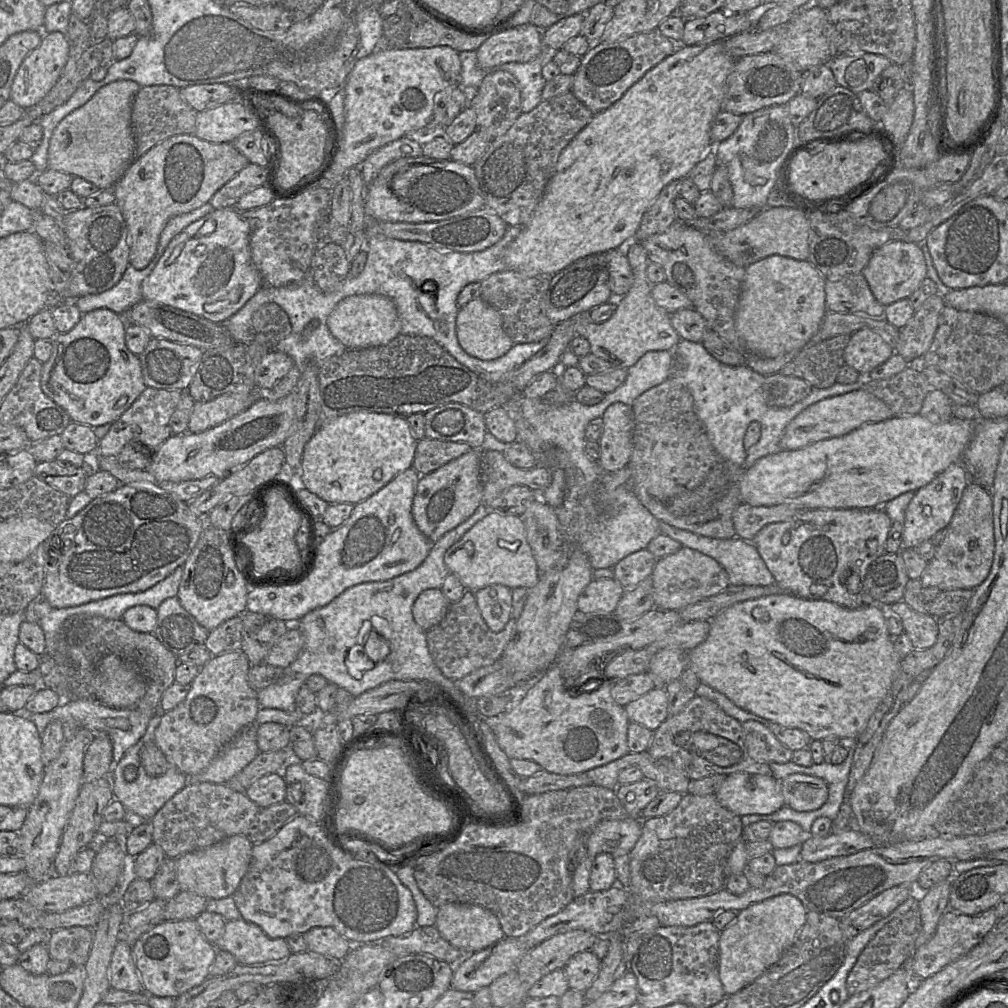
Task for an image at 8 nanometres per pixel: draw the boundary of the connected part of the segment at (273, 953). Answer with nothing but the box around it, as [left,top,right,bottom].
[215,918,292,965]

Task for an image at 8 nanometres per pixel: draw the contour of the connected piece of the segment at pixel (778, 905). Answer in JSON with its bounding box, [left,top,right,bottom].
[719,894,808,996]

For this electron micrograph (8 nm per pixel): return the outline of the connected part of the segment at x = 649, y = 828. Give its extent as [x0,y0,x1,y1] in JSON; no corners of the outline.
[626,794,742,904]

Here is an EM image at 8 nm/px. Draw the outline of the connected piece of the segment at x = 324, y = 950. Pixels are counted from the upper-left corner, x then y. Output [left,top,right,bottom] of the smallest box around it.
[305,927,350,960]

